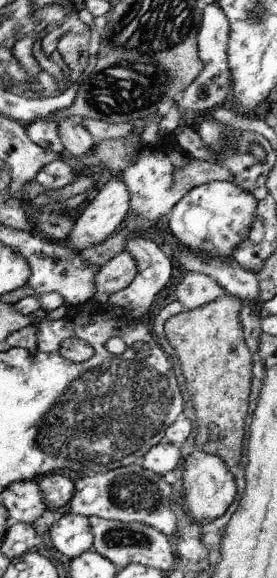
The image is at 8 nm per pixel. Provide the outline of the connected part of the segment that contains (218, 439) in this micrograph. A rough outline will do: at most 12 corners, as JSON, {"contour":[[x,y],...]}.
{"contour":[[239,298],[167,319],[196,445],[242,462],[252,354]]}

